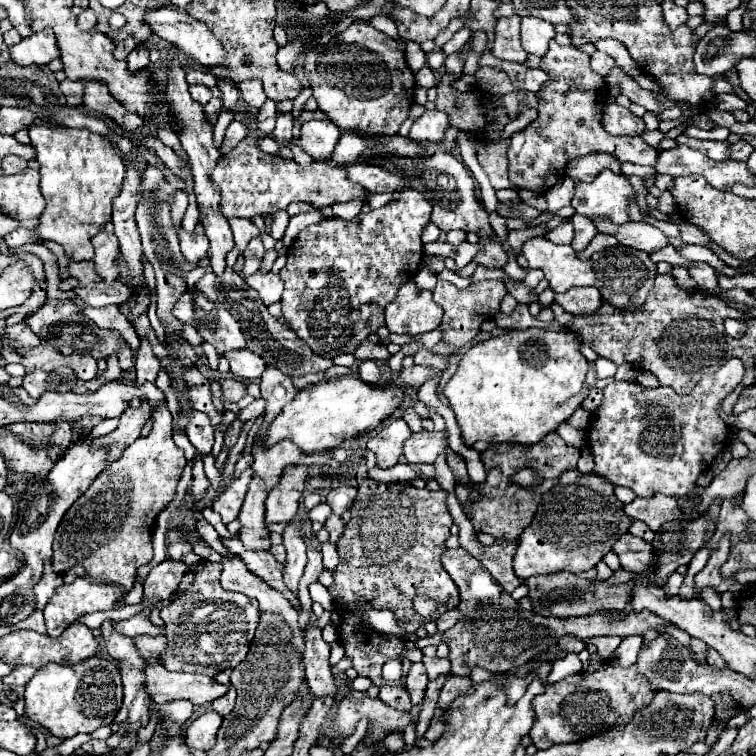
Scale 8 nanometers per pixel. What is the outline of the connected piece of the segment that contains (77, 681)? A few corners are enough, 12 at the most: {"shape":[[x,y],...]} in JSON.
{"shape":[[114,660],[48,664],[26,684],[26,716],[58,738],[110,726]]}

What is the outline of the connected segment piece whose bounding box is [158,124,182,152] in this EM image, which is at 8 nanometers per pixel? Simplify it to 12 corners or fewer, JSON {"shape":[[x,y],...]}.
{"shape":[[160,126],[158,138],[172,150],[182,150],[174,130]]}

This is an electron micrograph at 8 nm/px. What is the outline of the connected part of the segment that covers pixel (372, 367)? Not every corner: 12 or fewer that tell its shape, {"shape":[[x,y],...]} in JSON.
{"shape":[[364,360],[358,376],[364,382],[376,386],[380,370],[376,362]]}

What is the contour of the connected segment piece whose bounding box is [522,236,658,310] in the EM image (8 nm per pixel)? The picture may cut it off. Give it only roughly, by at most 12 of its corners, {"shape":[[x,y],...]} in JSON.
{"shape":[[542,236],[524,242],[554,292],[596,286],[618,310],[640,308],[658,274],[646,252],[616,244],[580,260]]}

